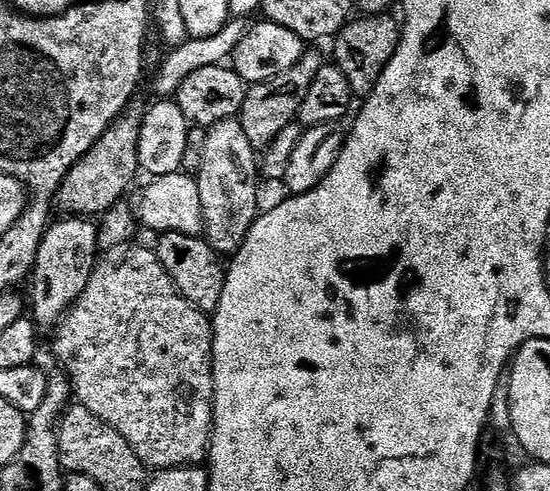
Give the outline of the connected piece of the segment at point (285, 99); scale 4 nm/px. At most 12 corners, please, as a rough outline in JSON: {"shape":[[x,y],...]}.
{"shape":[[323,58],[246,88],[239,120],[268,150],[300,118]]}

